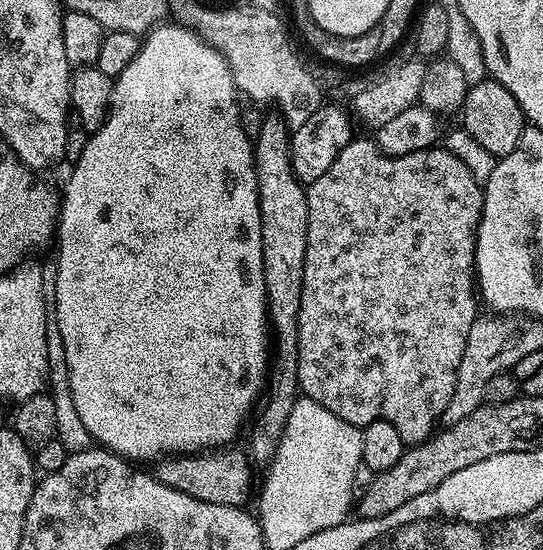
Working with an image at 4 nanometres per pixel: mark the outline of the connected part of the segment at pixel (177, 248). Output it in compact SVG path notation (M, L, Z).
M172 21L153 27L143 36L138 57L134 57L134 61L130 61L130 65L126 65L113 82L108 116L98 130L89 134L86 149L82 149L78 161L71 164L72 172L68 175L64 191L62 187L58 220L60 252L56 255L54 274L58 329L62 332L62 345L66 345L70 393L74 397L74 409L78 409L78 417L82 417L82 425L86 425L92 440L129 461L159 461L165 457L207 453L235 444L232 442L240 426L249 422L258 400L266 391L266 380L270 375L270 324L262 269L262 221L256 157L253 140L240 124L237 94L224 57L190 28Z

